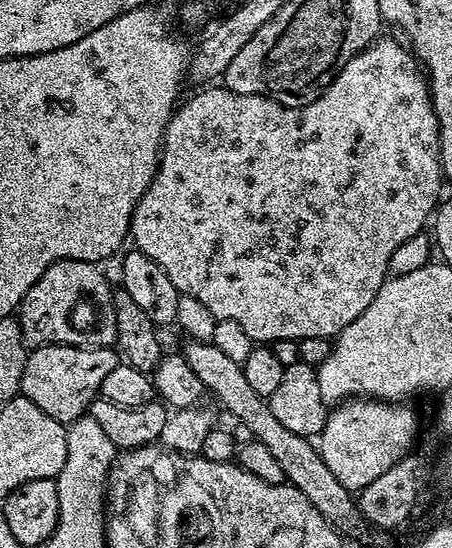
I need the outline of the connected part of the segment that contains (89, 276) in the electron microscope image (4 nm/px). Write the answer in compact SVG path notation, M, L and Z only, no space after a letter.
M82 259L55 261L43 273L43 277L39 277L39 281L35 281L31 289L27 289L19 308L19 318L21 332L30 348L44 347L47 343L84 344L84 333L69 320L69 314L76 309L77 302L84 295L90 295L94 305L101 307L101 315L106 321L112 320L111 286L109 287L101 269L98 264L88 263Z

